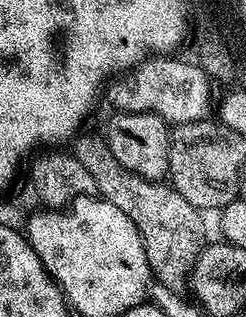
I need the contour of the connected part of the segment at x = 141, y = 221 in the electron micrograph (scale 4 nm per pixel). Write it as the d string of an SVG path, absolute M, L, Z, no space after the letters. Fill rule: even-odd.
M79 135L72 144L72 155L92 174L96 181L96 193L101 199L112 202L123 214L128 214L144 242L144 254L148 258L150 275L157 283L179 294L188 288L190 271L196 258L207 243L206 228L202 225L203 213L192 202L180 198L169 183L145 180L120 166L101 135Z

